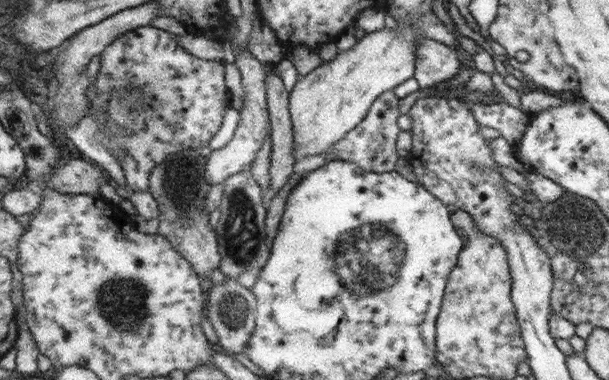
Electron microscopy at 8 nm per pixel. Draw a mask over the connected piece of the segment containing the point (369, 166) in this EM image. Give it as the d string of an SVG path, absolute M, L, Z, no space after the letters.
M392 91L381 95L367 112L363 122L359 123L354 130L348 132L342 140L339 140L327 152L323 153L334 153L338 160L353 162L366 172L383 173L394 171L394 166L396 166L396 161L399 158L396 154L396 139L398 138L398 133L401 131L396 124L396 120L401 115L398 110L399 100Z

